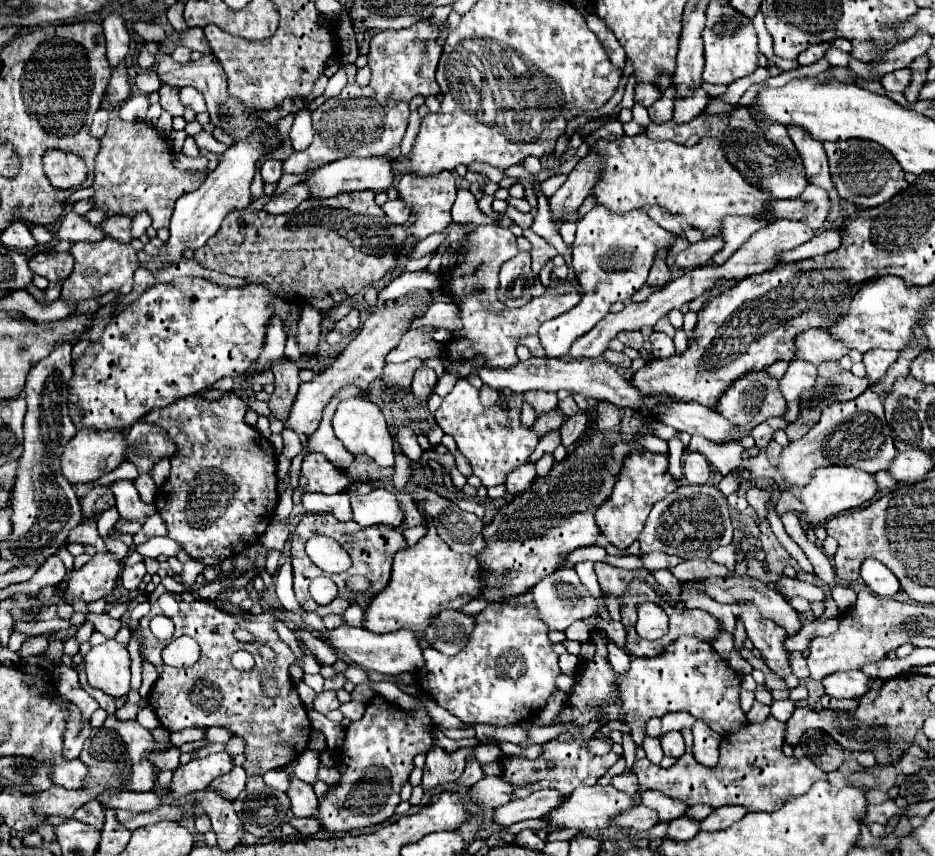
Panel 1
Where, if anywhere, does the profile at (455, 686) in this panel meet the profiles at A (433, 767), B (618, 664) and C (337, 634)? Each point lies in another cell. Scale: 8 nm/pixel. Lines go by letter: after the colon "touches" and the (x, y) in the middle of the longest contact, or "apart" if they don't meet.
A: apart
B: apart
C: touches (424, 662)

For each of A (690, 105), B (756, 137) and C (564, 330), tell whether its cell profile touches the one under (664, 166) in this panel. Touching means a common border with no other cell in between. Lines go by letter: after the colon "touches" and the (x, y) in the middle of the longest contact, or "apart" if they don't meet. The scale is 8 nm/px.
A: apart
B: touches (737, 168)
C: touches (619, 213)

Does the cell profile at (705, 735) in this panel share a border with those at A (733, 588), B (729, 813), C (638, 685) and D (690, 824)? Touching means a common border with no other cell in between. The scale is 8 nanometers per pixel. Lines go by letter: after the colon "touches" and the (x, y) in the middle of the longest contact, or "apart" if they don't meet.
A: apart
B: apart
C: touches (709, 726)
D: apart

